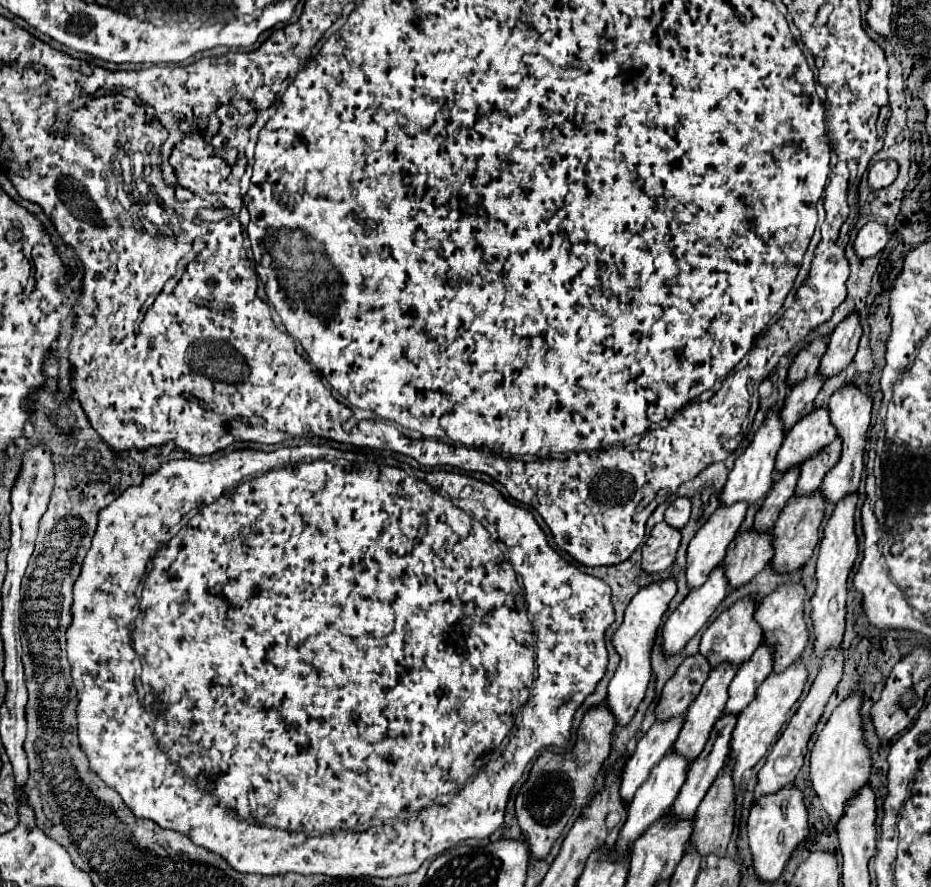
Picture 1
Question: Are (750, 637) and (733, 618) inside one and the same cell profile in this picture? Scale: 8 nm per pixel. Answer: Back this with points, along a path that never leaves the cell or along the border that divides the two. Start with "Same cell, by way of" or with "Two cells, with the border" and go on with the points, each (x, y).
Same cell, by way of (745, 624)

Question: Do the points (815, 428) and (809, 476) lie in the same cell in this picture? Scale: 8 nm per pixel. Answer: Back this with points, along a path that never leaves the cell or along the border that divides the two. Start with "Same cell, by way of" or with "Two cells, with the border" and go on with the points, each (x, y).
Two cells, with the border (799, 468), (806, 461), (817, 457), (818, 453), (821, 453), (822, 449), (825, 449), (831, 442), (834, 442), (837, 436)

